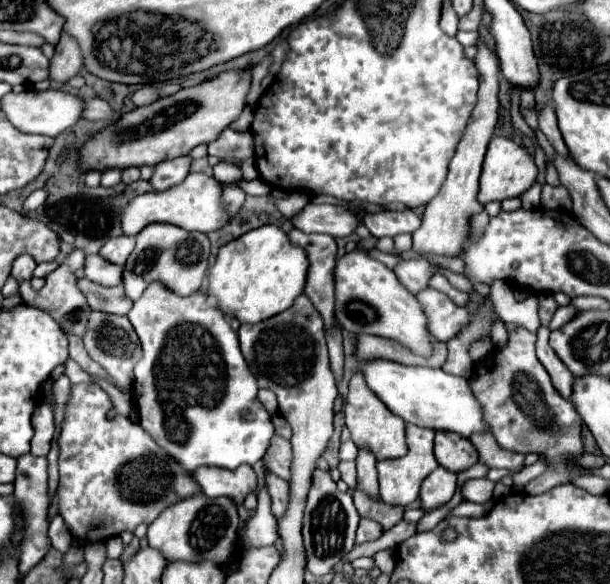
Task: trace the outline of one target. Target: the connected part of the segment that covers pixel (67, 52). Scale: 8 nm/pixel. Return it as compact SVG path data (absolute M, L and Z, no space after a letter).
M62 31L62 37L56 45L56 53L50 59L50 79L64 83L70 77L78 75L80 71L82 71L82 51L78 47L78 41L72 35L66 35L66 31Z

